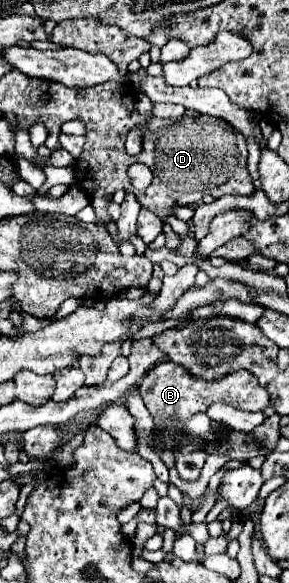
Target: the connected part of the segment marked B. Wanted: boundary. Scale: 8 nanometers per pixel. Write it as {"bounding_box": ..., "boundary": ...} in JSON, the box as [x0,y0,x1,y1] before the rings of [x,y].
{"bounding_box":[139,360,269,436],"boundary":[[[165,360],[153,366],[141,380],[139,392],[147,410],[155,420],[155,436],[163,434],[169,420],[185,424],[197,412],[207,412],[207,408],[217,400],[247,412],[263,412],[269,406],[269,394],[257,382],[257,378],[253,378],[253,374],[249,374],[247,370],[237,370],[233,374],[227,374],[225,378],[207,382],[203,378],[195,378],[193,374],[189,374],[189,370],[185,370],[181,364],[175,364],[171,360]]]}

